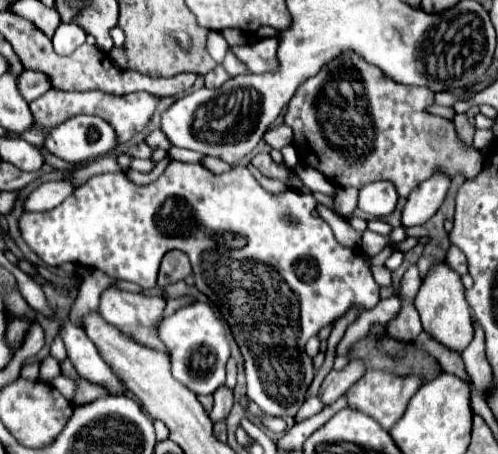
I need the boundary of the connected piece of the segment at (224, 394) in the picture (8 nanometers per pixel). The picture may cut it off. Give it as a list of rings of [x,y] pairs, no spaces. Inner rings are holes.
[[[221,386],[221,388],[213,394],[213,398],[215,398],[215,406],[213,406],[213,410],[209,412],[209,420],[215,424],[215,422],[227,418],[229,410],[231,410],[231,406],[233,406],[233,392],[231,392],[227,386]]]

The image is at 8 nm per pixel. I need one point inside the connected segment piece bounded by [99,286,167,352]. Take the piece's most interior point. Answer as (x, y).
(135, 314)

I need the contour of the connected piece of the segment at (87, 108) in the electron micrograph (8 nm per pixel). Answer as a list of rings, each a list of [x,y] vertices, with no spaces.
[[[50,89],[38,99],[29,102],[29,110],[33,114],[33,126],[29,130],[21,132],[19,136],[31,144],[43,146],[49,132],[53,128],[57,128],[59,124],[63,124],[65,120],[69,120],[71,116],[95,114],[113,126],[113,130],[117,132],[117,146],[119,146],[119,144],[129,142],[135,136],[135,132],[141,132],[147,126],[155,106],[157,106],[157,96],[143,94],[143,92],[113,96],[113,94],[105,94],[105,92],[57,92],[55,89]]]

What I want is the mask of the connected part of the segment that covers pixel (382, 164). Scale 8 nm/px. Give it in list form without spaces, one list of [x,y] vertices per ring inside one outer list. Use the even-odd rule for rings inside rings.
[[[355,58],[355,62],[359,64],[357,70],[343,68],[339,72],[327,72],[329,66],[325,66],[317,76],[301,84],[301,88],[297,88],[293,100],[289,102],[285,124],[289,124],[295,132],[295,146],[301,164],[323,172],[337,186],[361,188],[375,180],[389,180],[397,188],[397,194],[403,198],[407,198],[413,188],[417,188],[435,172],[447,176],[463,172],[465,178],[473,178],[481,172],[481,152],[461,144],[451,120],[425,112],[425,108],[433,104],[435,96],[429,88],[395,84],[393,80],[387,80],[381,72],[377,72],[375,66],[369,66],[359,58]]]

